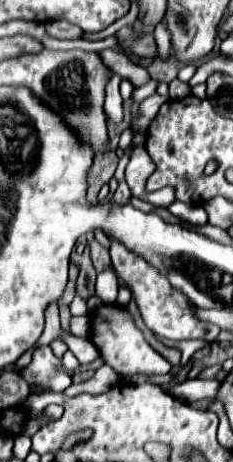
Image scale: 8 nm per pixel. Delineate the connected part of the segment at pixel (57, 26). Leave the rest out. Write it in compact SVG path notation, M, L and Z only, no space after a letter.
M48 21L46 33L54 39L80 39L80 27L72 25L68 21Z

